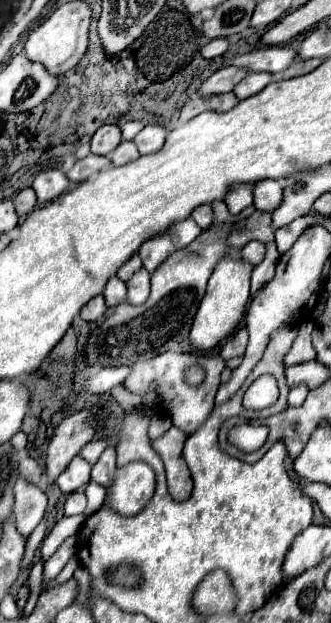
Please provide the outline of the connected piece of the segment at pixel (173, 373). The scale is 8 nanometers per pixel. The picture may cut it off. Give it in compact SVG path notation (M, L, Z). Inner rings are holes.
M170 350L168 354L160 354L156 358L137 362L136 366L132 366L130 376L124 380L124 388L132 394L144 396L144 388L150 388L154 384L156 392L168 400L168 416L170 416L172 424L176 428L180 428L184 434L190 434L204 422L204 418L210 414L210 410L214 406L214 396L216 396L216 390L220 386L222 368L224 368L224 362L220 356L208 356L208 354L196 354L196 352L172 352ZM192 364L198 364L206 370L206 380L198 388L184 384L182 372Z

